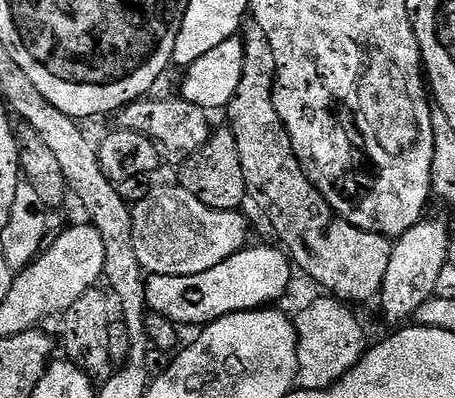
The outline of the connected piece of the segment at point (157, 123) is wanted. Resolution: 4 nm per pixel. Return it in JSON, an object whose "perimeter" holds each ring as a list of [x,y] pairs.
{"perimeter":[[[142,97],[135,102],[122,107],[116,116],[118,128],[143,133],[151,142],[157,144],[164,162],[180,165],[186,163],[202,145],[209,140],[211,126],[210,116],[200,107],[191,105],[187,100],[174,97],[174,99],[153,99],[154,97]]]}

